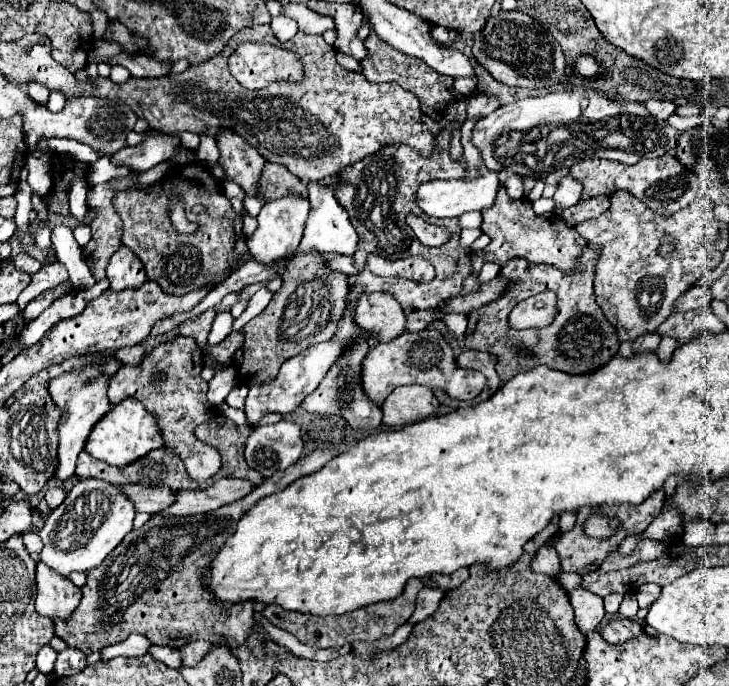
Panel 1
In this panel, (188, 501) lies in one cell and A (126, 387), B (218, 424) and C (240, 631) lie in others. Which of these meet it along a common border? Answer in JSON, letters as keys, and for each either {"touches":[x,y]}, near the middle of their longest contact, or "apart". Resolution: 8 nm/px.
{"A":{"touches":[207,482]},"B":{"touches":[238,477]},"C":{"touches":[209,510]}}

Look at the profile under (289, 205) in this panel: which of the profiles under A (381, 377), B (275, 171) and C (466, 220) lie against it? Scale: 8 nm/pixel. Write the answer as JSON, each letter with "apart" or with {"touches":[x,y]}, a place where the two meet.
{"A":"apart","B":{"touches":[286,193]},"C":"apart"}

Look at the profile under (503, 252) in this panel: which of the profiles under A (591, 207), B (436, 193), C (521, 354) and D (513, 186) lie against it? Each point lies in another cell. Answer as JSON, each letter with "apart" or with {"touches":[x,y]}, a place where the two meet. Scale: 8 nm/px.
{"A":{"touches":[564,221]},"B":{"touches":[494,199]},"C":{"touches":[546,263]},"D":{"touches":[508,195]}}

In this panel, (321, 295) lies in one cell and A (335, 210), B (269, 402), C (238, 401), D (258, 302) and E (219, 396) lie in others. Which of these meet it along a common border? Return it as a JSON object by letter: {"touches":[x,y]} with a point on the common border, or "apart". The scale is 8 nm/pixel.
{"A":{"touches":[312,251]},"B":{"touches":[287,360]},"C":{"touches":[244,384]},"D":{"touches":[258,313]},"E":{"touches":[236,372]}}

